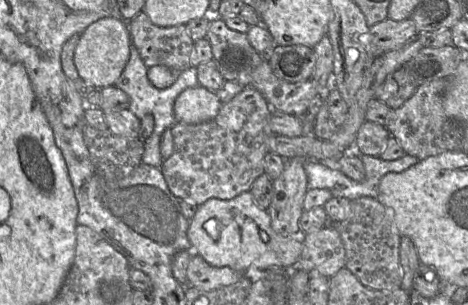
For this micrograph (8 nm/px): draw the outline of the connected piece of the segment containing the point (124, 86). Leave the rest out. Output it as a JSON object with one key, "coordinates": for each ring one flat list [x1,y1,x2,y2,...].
{"coordinates":[[131,44,130,56,122,74,117,79,115,85,123,90,130,100,129,110,133,110,133,113,141,120,147,114,151,114,154,117,154,130,150,136,154,136,155,141,158,139,158,151,160,152,160,141,163,132,166,129,172,128,177,122,174,115,174,102,178,95,187,88,196,87,199,85,197,79,197,68,191,66,185,71,182,71,174,84,166,89,157,89,154,87,147,77,148,67,145,65,136,47]]}

